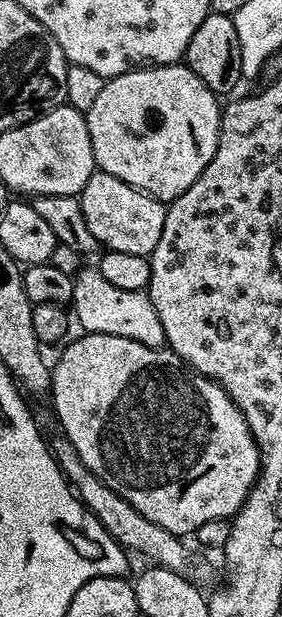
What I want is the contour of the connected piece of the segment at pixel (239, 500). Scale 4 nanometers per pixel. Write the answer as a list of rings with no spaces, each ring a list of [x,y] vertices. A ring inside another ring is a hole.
[[[83,332],[81,336],[59,355],[58,362],[53,362],[48,397],[49,400],[54,400],[54,413],[58,416],[59,423],[62,424],[61,432],[70,440],[72,447],[76,447],[84,467],[88,467],[88,471],[92,471],[96,479],[112,487],[116,495],[132,503],[132,507],[136,507],[136,511],[140,511],[144,519],[152,519],[156,527],[164,527],[164,531],[169,533],[194,535],[200,527],[204,527],[204,523],[233,518],[238,508],[244,503],[246,496],[250,494],[250,488],[258,480],[260,464],[260,454],[254,442],[254,436],[244,415],[236,407],[236,403],[232,403],[232,399],[219,385],[192,375],[186,362],[168,347],[160,349],[144,347],[144,343],[136,343],[132,339],[120,339],[120,335]]]

